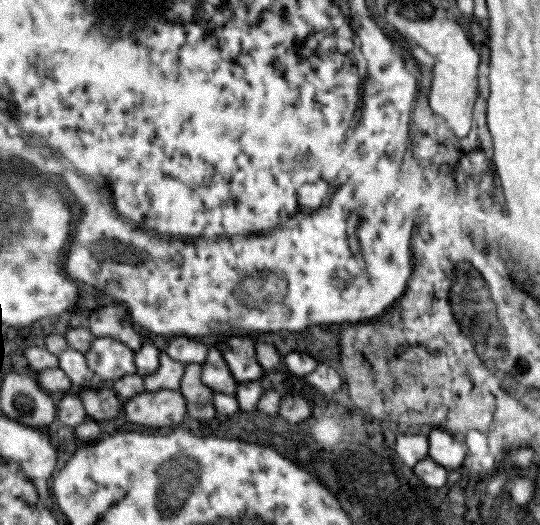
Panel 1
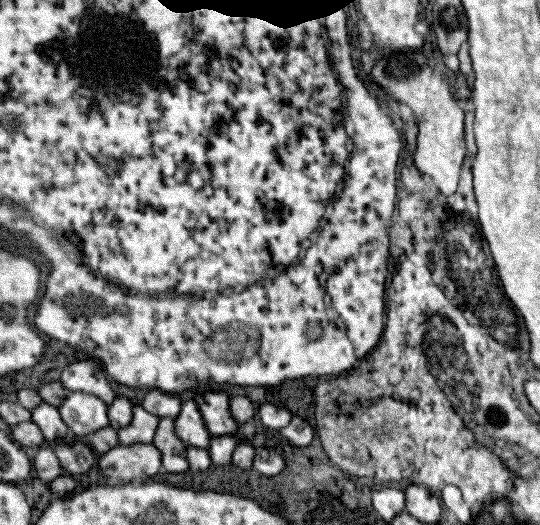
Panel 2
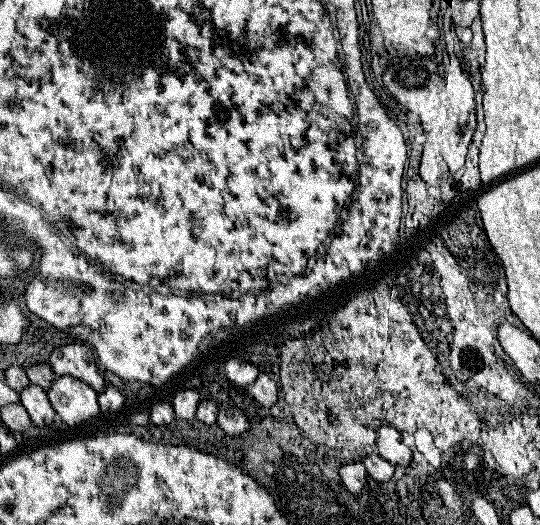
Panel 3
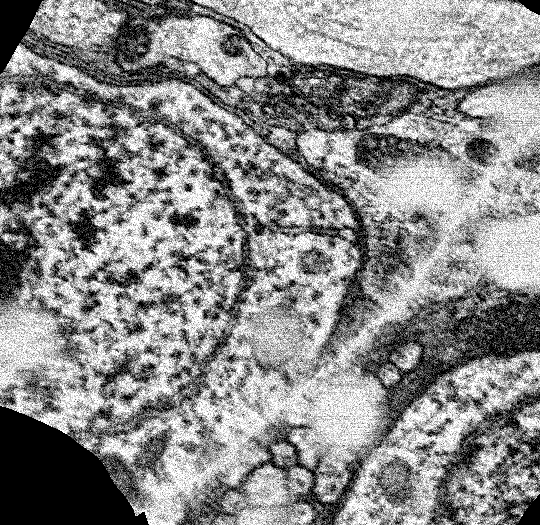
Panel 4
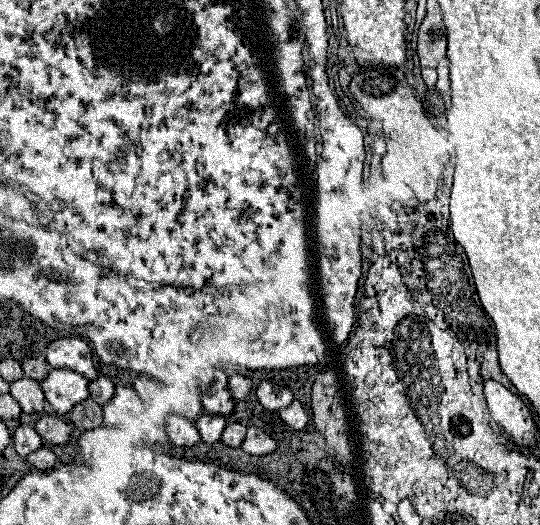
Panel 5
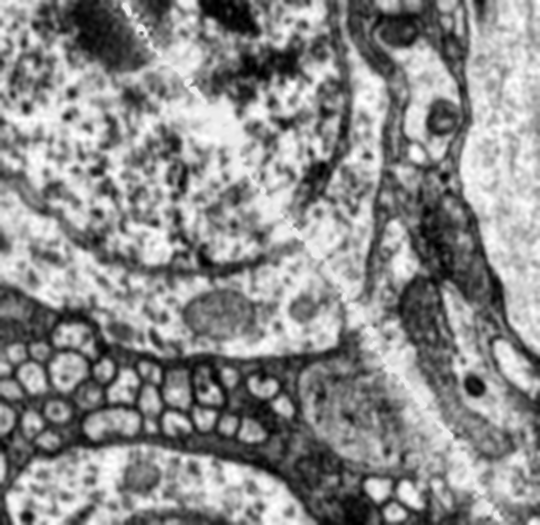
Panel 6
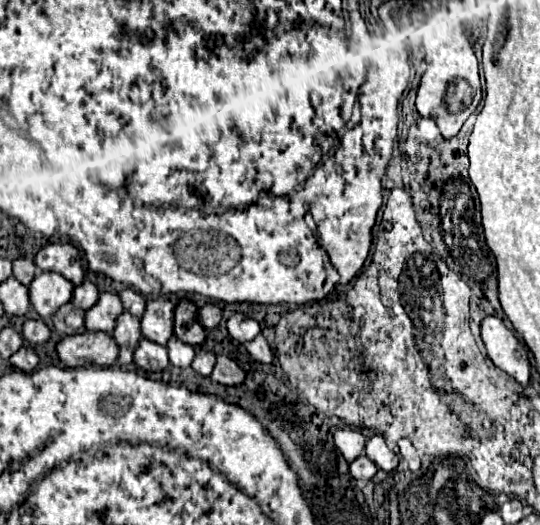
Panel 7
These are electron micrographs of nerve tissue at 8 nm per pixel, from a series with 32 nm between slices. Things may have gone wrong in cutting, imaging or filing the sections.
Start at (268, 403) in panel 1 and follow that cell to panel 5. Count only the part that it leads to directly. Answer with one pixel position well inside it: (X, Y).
(233, 434)

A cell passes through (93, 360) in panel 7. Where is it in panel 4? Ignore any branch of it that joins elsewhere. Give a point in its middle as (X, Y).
(334, 470)

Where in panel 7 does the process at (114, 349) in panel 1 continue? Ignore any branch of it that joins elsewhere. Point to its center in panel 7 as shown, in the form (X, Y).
(48, 291)

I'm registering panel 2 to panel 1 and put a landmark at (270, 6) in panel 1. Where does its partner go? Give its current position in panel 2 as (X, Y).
(256, 66)

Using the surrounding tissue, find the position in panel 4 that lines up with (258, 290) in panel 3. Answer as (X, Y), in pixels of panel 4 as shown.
(240, 282)

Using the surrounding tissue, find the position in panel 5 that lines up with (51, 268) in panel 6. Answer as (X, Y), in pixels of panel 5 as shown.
(51, 284)

